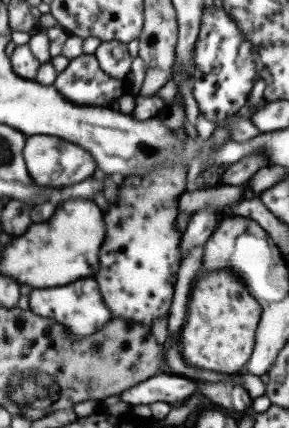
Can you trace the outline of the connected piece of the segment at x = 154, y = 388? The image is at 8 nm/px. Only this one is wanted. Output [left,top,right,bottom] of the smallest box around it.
[119,371,197,408]

